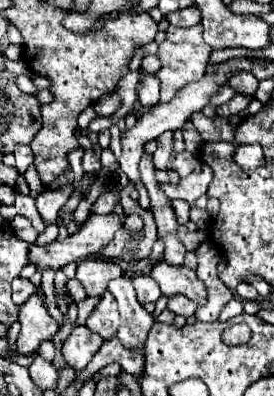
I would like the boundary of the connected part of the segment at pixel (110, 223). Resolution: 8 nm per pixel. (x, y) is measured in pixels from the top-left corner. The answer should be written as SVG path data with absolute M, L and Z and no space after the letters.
M93 213L75 235L69 235L63 241L53 241L45 247L31 245L29 263L35 263L37 271L43 271L47 267L61 269L71 261L79 261L99 253L107 243L111 243L113 235L119 229L121 229L121 217L117 213L111 215Z

